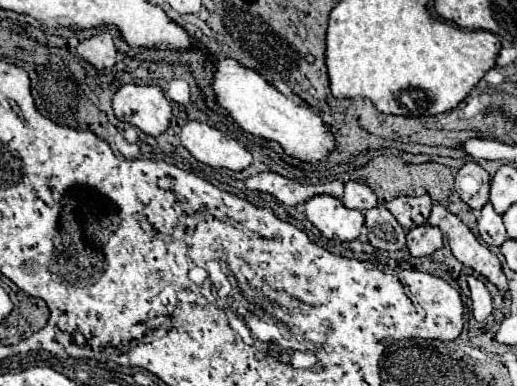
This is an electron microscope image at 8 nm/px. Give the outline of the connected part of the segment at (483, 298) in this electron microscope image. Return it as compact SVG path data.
M467 276L467 282L469 282L469 290L471 290L473 316L475 316L475 320L483 322L483 320L493 312L493 306L491 306L491 294L489 294L487 286L485 286L479 278Z

